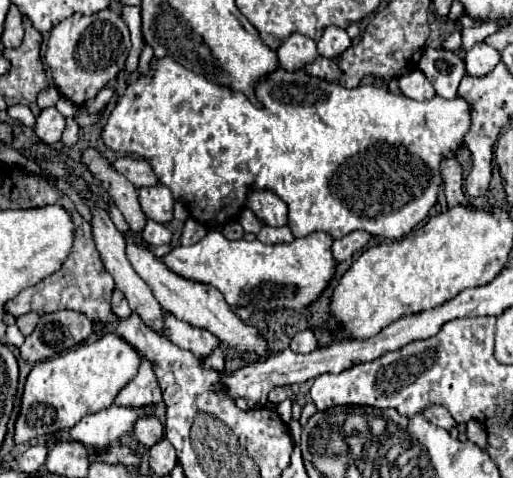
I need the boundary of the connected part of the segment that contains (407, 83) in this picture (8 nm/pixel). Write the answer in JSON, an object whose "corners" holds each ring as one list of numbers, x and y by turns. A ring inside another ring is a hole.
{"corners":[[415,69,407,75,401,75,399,77,399,87,407,97,417,99,417,101,425,101,425,99,431,99,435,95,435,89,433,89,431,81,419,69]]}

